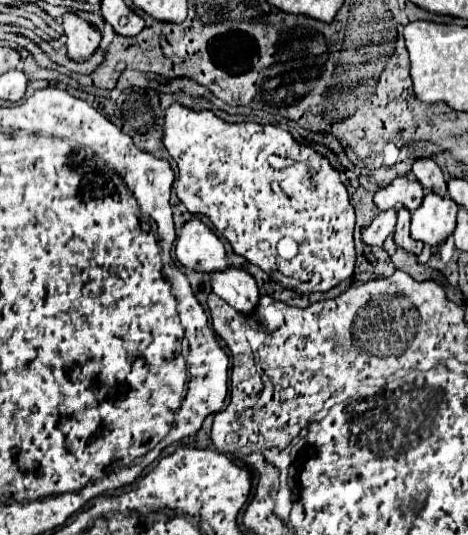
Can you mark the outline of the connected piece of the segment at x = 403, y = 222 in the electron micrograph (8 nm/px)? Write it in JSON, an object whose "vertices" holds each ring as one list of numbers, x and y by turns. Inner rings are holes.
{"vertices":[[405,207,397,211,395,243,397,243,397,247,403,247,405,251,419,255,421,249,423,249,423,243,421,243,421,241,415,241,415,239,411,237,411,233,409,233,409,219,411,219,411,215,409,215,409,211,405,211]]}

